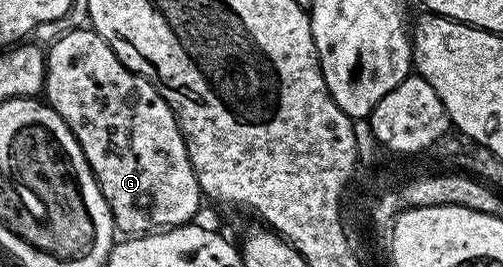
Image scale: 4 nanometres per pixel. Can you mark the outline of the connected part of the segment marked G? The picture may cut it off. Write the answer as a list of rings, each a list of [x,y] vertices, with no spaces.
[[[74,28],[69,30],[63,36],[53,38],[47,46],[45,56],[45,89],[43,98],[47,105],[61,117],[67,124],[67,128],[71,128],[71,132],[75,136],[75,140],[79,144],[79,148],[83,152],[83,156],[87,160],[87,164],[91,168],[91,172],[95,176],[95,180],[99,184],[99,188],[103,192],[103,196],[107,200],[107,204],[113,213],[113,224],[118,231],[122,230],[125,236],[140,236],[150,232],[163,230],[171,226],[183,226],[194,221],[193,218],[197,214],[197,209],[203,203],[203,195],[197,177],[193,171],[191,160],[187,156],[187,146],[185,137],[181,134],[181,129],[177,123],[177,117],[174,116],[172,108],[167,104],[167,100],[163,100],[161,93],[147,81],[143,76],[139,76],[135,72],[131,72],[131,68],[124,66],[119,60],[119,56],[115,56],[115,52],[107,44],[107,40],[103,40],[97,35],[96,30],[86,28]]]

